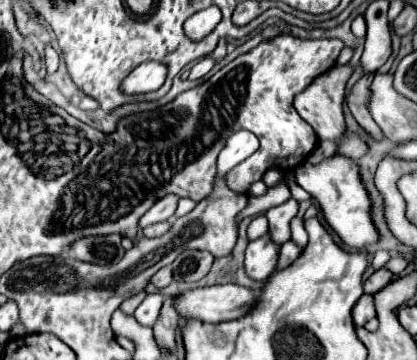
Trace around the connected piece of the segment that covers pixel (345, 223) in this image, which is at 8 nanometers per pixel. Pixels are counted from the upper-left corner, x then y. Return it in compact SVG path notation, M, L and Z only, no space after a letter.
M329 157L325 161L321 161L319 165L311 165L311 163L301 163L297 167L297 183L309 191L313 195L313 199L319 201L323 215L327 219L327 223L337 231L337 235L341 237L341 241L345 245L349 245L355 251L365 249L369 243L377 241L377 229L371 223L371 215L369 215L369 195L367 189L363 187L361 179L359 179L359 169L355 163L351 163L347 157Z

